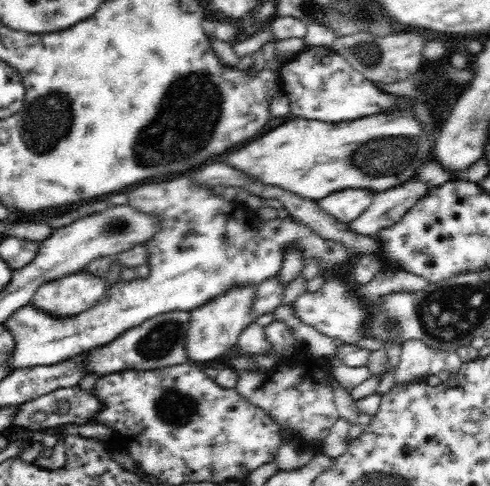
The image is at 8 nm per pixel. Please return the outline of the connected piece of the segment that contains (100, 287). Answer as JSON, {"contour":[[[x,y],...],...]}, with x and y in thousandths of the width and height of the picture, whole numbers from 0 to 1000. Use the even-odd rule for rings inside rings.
{"contour":[[[178,551],[163,553],[159,560],[137,564],[127,572],[92,580],[69,603],[65,628],[102,644],[112,652],[145,652],[163,646],[192,630],[222,593],[220,570],[202,568]]]}

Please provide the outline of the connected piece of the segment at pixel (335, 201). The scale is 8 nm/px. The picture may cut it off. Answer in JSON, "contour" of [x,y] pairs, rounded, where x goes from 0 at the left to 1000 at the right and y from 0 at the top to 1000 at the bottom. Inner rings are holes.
{"contour":[[[704,387],[688,391],[653,412],[649,420],[686,453],[718,457],[759,420],[767,393],[749,387]]]}

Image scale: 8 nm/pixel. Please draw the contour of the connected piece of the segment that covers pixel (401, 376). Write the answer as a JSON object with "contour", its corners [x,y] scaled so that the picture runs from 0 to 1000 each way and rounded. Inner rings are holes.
{"contour":[[[835,695],[822,704],[820,728],[816,733],[816,745],[810,749],[810,790],[820,788],[861,788],[869,784],[873,774],[886,774],[908,759],[908,745],[914,730],[920,724],[916,720],[894,720],[878,716],[865,702],[849,695]]]}

